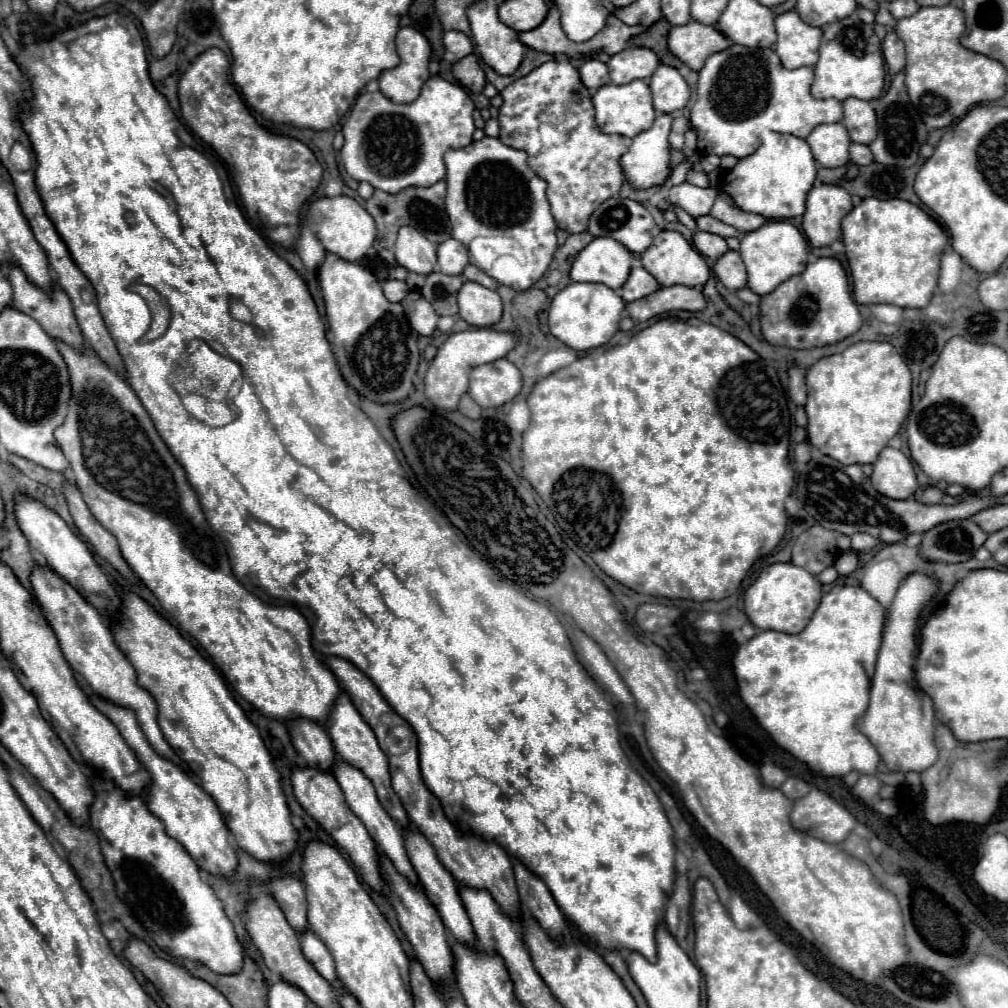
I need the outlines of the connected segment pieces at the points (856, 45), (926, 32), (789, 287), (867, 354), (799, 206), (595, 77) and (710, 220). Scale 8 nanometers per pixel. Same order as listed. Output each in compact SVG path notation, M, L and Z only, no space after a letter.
M847 16L839 22L823 26L821 30L823 40L819 48L819 62L815 66L815 82L811 86L813 98L879 98L885 84L885 66L881 40L873 32L873 26L861 22L857 16Z
M955 6L921 8L917 14L897 20L895 34L903 40L907 52L907 94L929 128L945 128L963 118L971 106L995 102L1005 94L1005 66L997 60L963 48L959 42L963 32L965 16Z
M819 258L813 264L807 264L803 274L791 276L771 294L761 296L759 312L763 338L773 346L793 350L837 344L847 336L853 336L863 324L845 270L835 258Z
M857 342L841 354L821 358L807 370L807 436L823 454L851 464L873 464L887 442L899 432L911 408L911 372L889 342Z
M769 134L761 146L741 158L735 168L725 176L723 190L733 196L739 210L761 214L769 220L785 220L801 216L805 198L817 176L817 162L803 138L791 134Z
M591 58L587 60L581 68L579 68L579 74L581 74L581 82L587 86L587 88L593 88L597 90L599 86L605 86L609 84L609 72L607 72L607 66L597 60L597 58Z
M699 216L699 218L695 218L695 222L697 222L697 228L699 228L699 230L711 232L711 234L717 234L717 236L723 236L723 238L727 238L727 236L737 236L737 234L739 234L733 226L727 226L727 224L723 224L723 222L715 220L713 216Z

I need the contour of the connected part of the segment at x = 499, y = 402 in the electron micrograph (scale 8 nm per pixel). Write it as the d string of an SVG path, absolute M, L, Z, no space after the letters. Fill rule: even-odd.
M505 358L475 366L469 382L469 394L481 408L503 406L521 392L521 372Z

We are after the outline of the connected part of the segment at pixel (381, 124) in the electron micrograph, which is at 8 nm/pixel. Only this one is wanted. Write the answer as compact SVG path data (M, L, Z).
M429 78L419 98L409 104L395 104L381 92L361 92L343 124L343 166L353 180L369 182L387 194L397 194L407 186L433 186L445 178L445 150L473 142L473 110L469 94L443 78Z

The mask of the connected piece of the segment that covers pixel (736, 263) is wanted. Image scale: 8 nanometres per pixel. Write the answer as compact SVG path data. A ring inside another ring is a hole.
M727 250L713 266L713 272L717 274L717 278L729 288L729 290L737 290L743 288L747 282L747 272L743 266L743 260L737 252Z

